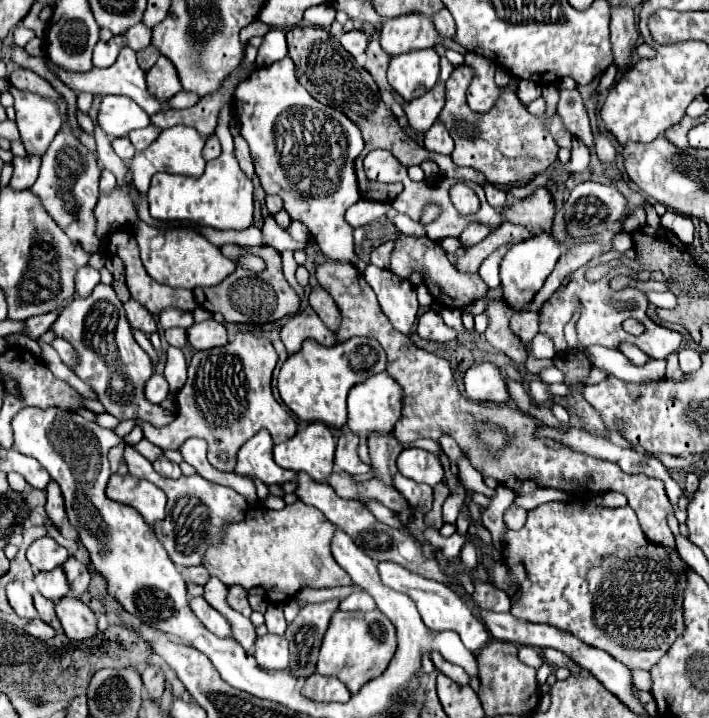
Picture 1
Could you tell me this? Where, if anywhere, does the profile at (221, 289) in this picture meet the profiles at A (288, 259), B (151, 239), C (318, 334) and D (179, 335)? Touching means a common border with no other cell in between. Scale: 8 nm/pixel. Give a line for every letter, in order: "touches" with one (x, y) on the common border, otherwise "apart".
A: touches (285, 277)
B: touches (237, 267)
C: touches (290, 314)
D: apart

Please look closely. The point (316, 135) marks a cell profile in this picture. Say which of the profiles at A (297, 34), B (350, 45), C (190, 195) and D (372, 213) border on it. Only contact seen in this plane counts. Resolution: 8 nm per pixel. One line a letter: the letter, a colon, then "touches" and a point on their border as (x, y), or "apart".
A: touches (337, 110)
B: apart
C: touches (233, 110)
D: touches (346, 212)

